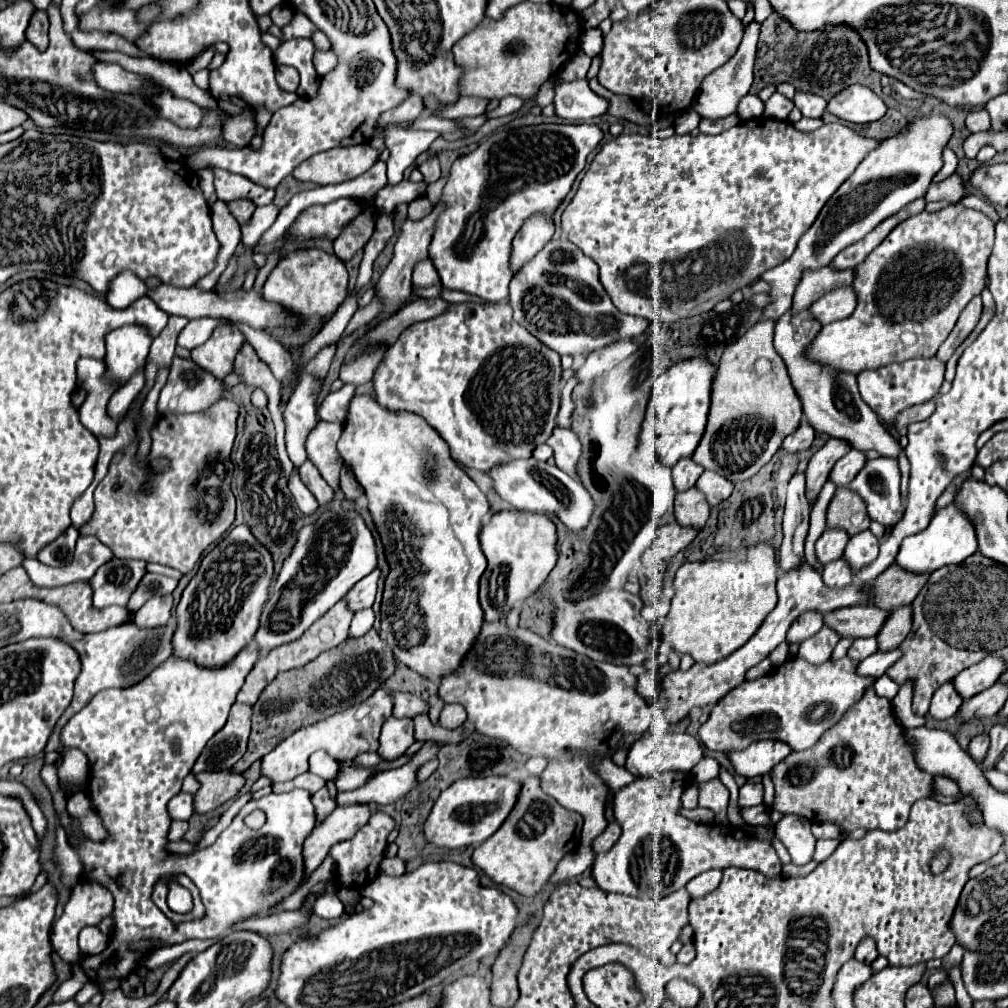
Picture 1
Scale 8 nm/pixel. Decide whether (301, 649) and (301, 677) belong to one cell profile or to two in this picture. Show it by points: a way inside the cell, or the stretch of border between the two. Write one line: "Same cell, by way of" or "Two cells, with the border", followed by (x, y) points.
Two cells, with the border (251, 705), (258, 701), (264, 688), (276, 676), (279, 676), (282, 672), (305, 666), (314, 658), (326, 652), (326, 650), (340, 646), (349, 637)

